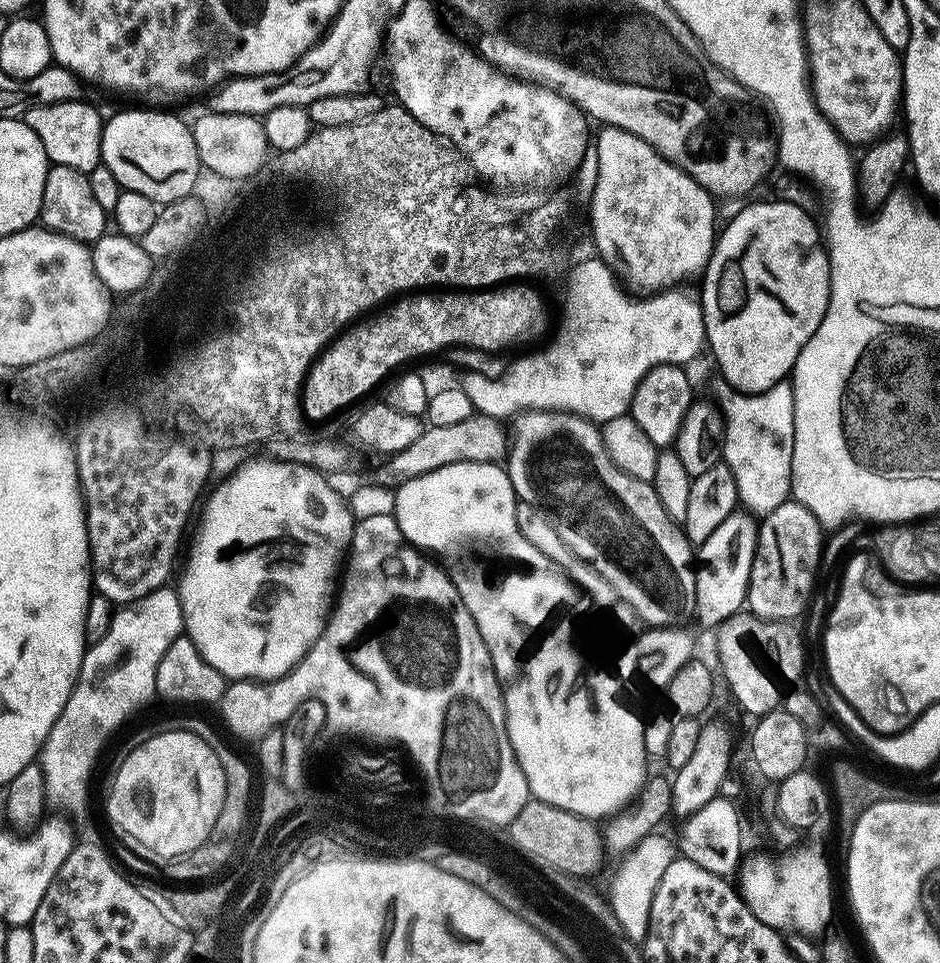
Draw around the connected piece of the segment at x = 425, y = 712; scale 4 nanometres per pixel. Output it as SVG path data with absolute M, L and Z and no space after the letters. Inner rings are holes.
M378 514L378 518L366 518L356 520L352 529L352 542L346 553L346 567L342 572L342 583L338 588L338 595L334 600L334 607L325 623L320 637L312 643L312 648L288 671L285 676L278 676L275 680L257 682L255 680L237 680L229 683L224 690L224 696L218 702L218 709L224 715L228 728L236 736L244 740L255 741L269 732L272 728L283 726L297 708L306 704L308 699L318 698L319 701L327 701L328 712L331 713L332 724L340 728L352 728L353 731L370 732L375 736L394 736L406 740L412 752L424 770L428 773L428 780L432 780L432 792L436 800L444 804L449 812L456 812L457 817L484 816L484 826L489 820L504 821L514 818L522 806L526 806L530 799L526 774L522 774L522 766L516 760L514 750L510 746L508 727L504 717L504 689L500 687L500 680L492 668L492 655L454 582L448 577L448 573L435 559L429 558L423 551L417 550L404 539L402 530L398 526L395 515L387 516ZM456 700L456 720L444 720L444 728L456 728L456 756L452 756L452 768L440 768L444 764L444 756L436 756L440 752L440 716L448 712L448 701Z

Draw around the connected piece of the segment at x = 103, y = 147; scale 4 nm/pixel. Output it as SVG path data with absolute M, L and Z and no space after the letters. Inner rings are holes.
M120 112L109 120L107 117L104 133L100 135L100 159L110 174L118 178L123 191L146 194L146 198L160 206L193 195L195 180L202 169L191 127L187 123L184 125L172 112Z

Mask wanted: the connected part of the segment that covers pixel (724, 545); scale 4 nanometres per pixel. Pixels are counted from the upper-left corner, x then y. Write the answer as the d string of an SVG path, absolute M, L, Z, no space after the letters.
M735 512L710 534L706 542L699 545L696 552L699 564L696 568L694 616L704 627L716 628L743 609L747 601L750 566L753 564L753 554L756 552L756 538L757 527L753 517L744 512Z

